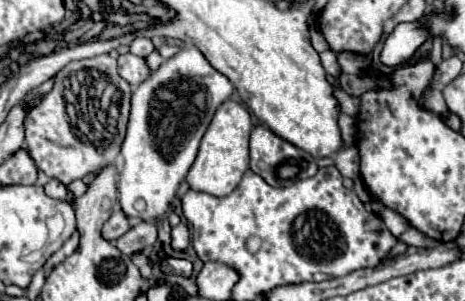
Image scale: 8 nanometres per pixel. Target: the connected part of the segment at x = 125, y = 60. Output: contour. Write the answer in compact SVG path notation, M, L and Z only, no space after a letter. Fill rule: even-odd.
M131 52L121 54L117 58L117 66L119 66L119 76L125 78L131 86L139 86L145 78L151 76L151 70L149 70L145 58L135 56Z

